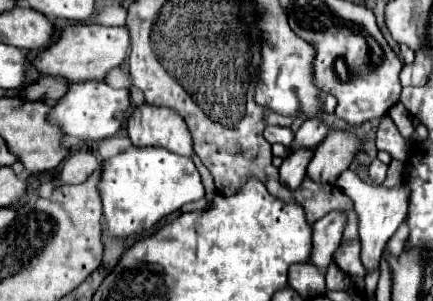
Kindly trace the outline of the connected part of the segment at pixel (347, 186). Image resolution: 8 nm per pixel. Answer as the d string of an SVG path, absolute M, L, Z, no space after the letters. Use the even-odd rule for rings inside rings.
M345 170L339 180L337 186L353 200L355 204L355 212L359 214L359 236L361 236L361 262L365 264L365 272L373 272L375 268L379 268L379 260L383 254L385 244L389 242L389 238L395 234L395 230L399 228L399 224L405 220L407 216L407 202L409 202L409 184L399 184L397 188L385 188L385 186L377 186L377 184L367 184L363 180L359 180L359 176L351 170Z

